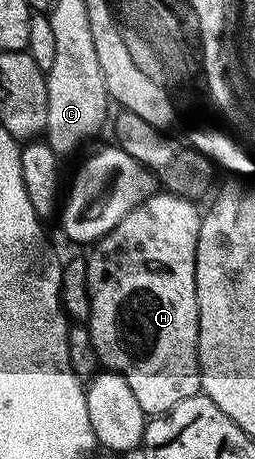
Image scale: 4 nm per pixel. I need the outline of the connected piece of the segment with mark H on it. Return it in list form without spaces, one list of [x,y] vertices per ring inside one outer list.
[[[166,191],[156,192],[146,197],[137,208],[129,211],[113,231],[109,231],[98,241],[87,257],[87,278],[89,279],[89,299],[91,300],[91,342],[99,356],[99,364],[106,372],[116,373],[129,383],[137,403],[141,403],[143,412],[148,415],[168,413],[173,406],[181,403],[181,399],[200,396],[203,384],[199,374],[199,308],[197,307],[197,283],[195,282],[195,256],[197,255],[197,239],[199,238],[199,222],[201,209],[195,206],[196,202]]]

